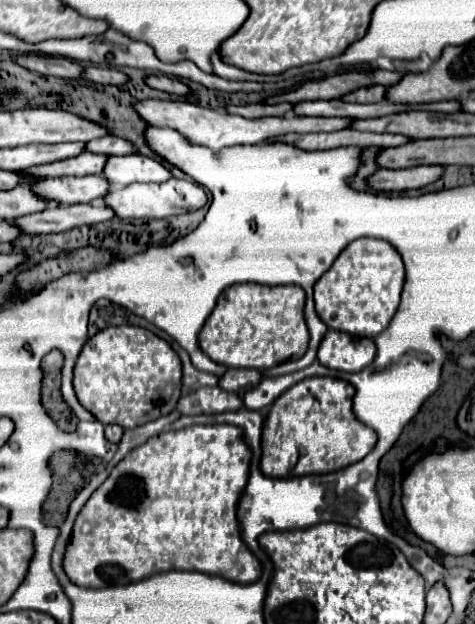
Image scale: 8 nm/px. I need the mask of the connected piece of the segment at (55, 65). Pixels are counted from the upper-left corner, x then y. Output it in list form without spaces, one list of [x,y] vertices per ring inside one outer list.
[[[26,55],[18,59],[20,65],[24,65],[30,71],[38,71],[42,75],[54,75],[64,79],[80,79],[84,73],[84,67],[76,61],[64,59],[64,57],[48,57],[48,55]]]

